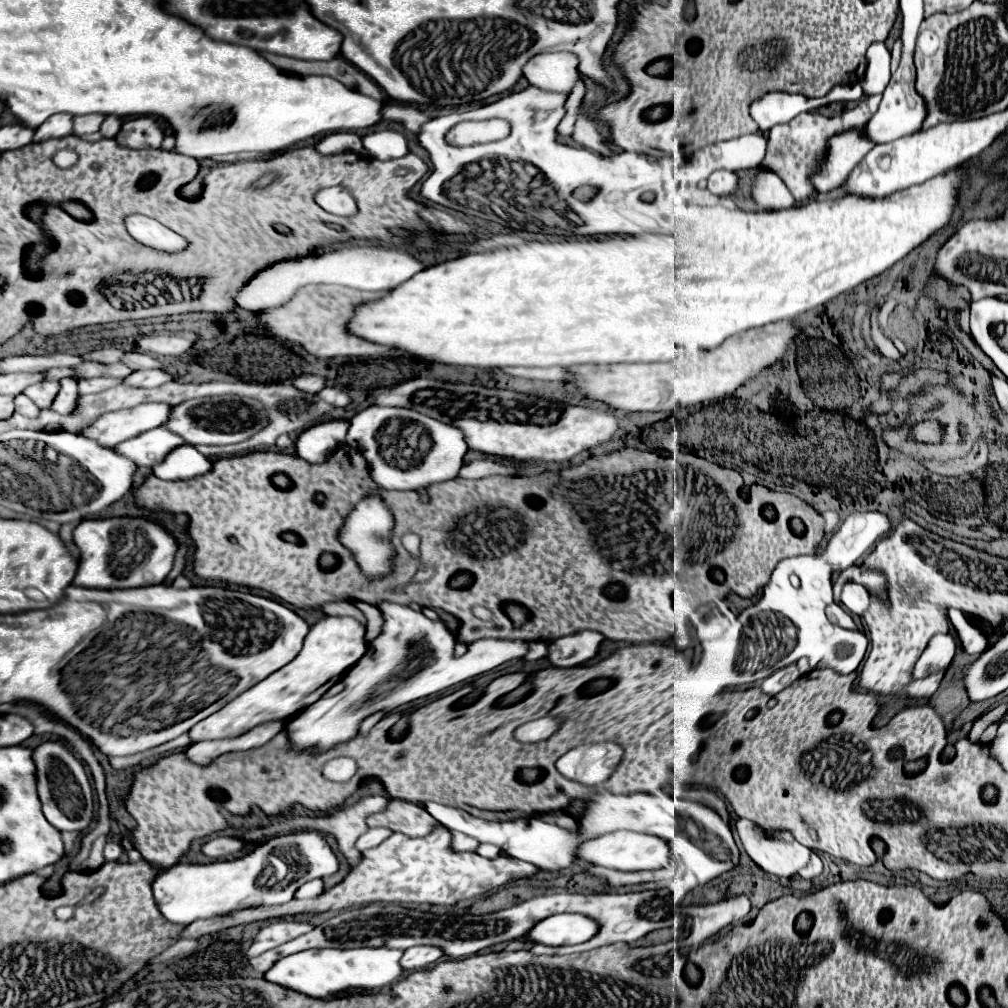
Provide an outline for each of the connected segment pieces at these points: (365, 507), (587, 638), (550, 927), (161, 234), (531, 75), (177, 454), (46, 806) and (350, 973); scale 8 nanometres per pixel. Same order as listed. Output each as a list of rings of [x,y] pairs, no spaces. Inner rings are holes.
[[[370,491],[354,505],[354,509],[344,519],[338,531],[338,541],[352,553],[354,561],[358,563],[362,575],[368,581],[380,581],[388,577],[394,567],[396,549],[392,545],[392,535],[394,535],[394,515],[390,513],[390,509],[386,509],[386,503],[382,501],[380,493]]]
[[[582,631],[548,643],[548,659],[556,667],[574,667],[592,659],[604,637],[596,631]]]
[[[562,913],[536,923],[528,939],[544,945],[578,945],[590,941],[594,933],[598,933],[598,923],[590,921],[590,917]]]
[[[130,215],[126,217],[128,233],[140,241],[142,245],[162,249],[162,251],[180,251],[186,247],[186,239],[174,233],[172,229],[160,225],[154,219],[148,219],[144,215]]]
[[[542,53],[526,63],[524,77],[542,91],[572,93],[574,85],[582,81],[578,65],[574,53]]]
[[[182,445],[168,453],[168,457],[158,463],[152,473],[158,479],[192,479],[212,469],[210,457],[202,455],[192,445]]]
[[[42,743],[34,749],[36,775],[38,775],[38,797],[42,801],[44,817],[58,831],[78,831],[82,833],[92,821],[92,791],[84,771],[82,761],[74,757],[64,743]]]
[[[362,947],[362,949],[310,949],[294,953],[286,959],[280,959],[264,977],[270,983],[294,989],[314,999],[328,999],[344,991],[362,989],[362,991],[380,991],[386,985],[392,985],[402,975],[400,967],[402,951],[388,947]]]

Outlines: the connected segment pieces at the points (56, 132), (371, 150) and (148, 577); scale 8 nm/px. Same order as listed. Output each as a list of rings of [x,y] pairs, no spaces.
[[[56,113],[52,117],[48,117],[34,133],[34,141],[46,141],[46,139],[56,139],[56,137],[64,137],[72,133],[72,115],[68,113]]]
[[[376,131],[364,137],[364,149],[368,151],[370,157],[388,161],[388,159],[398,159],[408,153],[406,139],[396,133],[396,131]]]
[[[146,517],[86,519],[74,529],[74,541],[80,549],[80,569],[74,585],[90,589],[128,589],[162,583],[178,551],[174,535]]]

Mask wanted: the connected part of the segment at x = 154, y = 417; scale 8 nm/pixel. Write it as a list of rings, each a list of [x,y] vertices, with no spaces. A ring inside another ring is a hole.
[[[142,403],[132,409],[122,409],[102,415],[96,423],[82,431],[84,437],[98,441],[100,445],[114,447],[118,441],[128,441],[138,433],[156,429],[170,419],[172,405],[166,403]]]

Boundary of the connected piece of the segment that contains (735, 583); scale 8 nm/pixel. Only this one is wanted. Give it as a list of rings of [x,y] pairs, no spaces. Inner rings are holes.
[[[754,483],[748,495],[734,497],[732,503],[736,507],[740,527],[736,531],[736,537],[732,537],[732,541],[728,543],[728,547],[722,553],[718,553],[714,559],[706,559],[702,567],[698,569],[698,573],[710,573],[710,575],[704,575],[706,583],[700,585],[704,587],[698,591],[702,595],[726,595],[728,591],[734,591],[744,599],[752,599],[766,587],[766,581],[770,579],[770,573],[774,571],[774,565],[778,565],[778,561],[786,557],[796,557],[796,555],[812,555],[818,551],[824,539],[824,517],[810,503],[806,503],[804,499],[792,493],[770,491],[768,487]],[[766,505],[772,505],[776,509],[776,519],[772,521],[764,519],[762,511]],[[794,517],[804,521],[806,525],[804,535],[794,535],[794,531],[790,529],[790,519]],[[714,567],[724,573],[722,583],[714,579]]]

